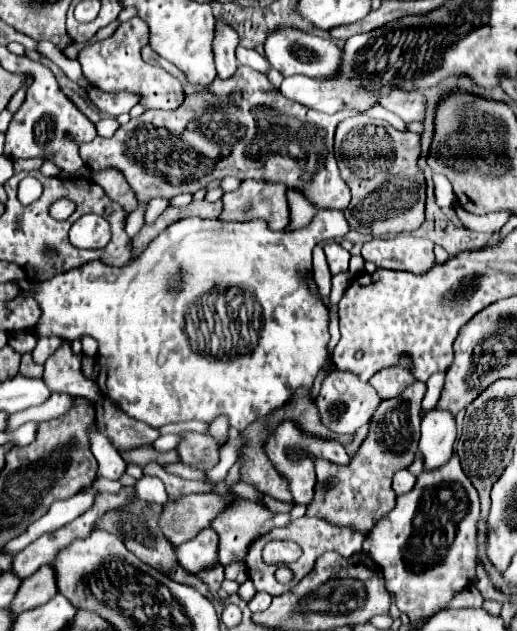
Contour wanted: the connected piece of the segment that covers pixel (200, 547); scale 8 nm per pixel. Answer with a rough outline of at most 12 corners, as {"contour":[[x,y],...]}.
{"contour":[[208,528],[176,548],[192,574],[218,560],[218,534]]}

